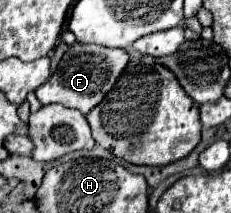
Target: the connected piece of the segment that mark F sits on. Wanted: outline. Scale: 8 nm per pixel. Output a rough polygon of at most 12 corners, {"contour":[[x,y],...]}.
{"contour":[[74,43],[36,89],[90,113],[128,67],[126,49]]}

